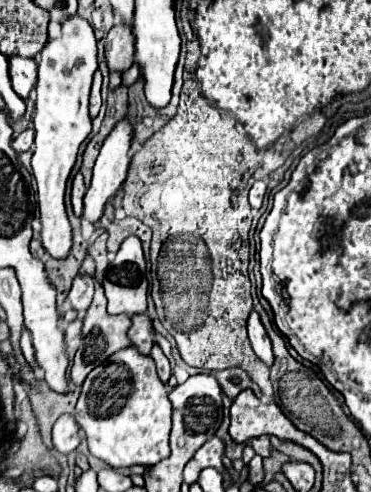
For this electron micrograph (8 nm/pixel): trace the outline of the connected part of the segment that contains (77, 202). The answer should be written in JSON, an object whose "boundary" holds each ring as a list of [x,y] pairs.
{"boundary":[[[77,173],[75,179],[73,179],[73,195],[71,195],[73,211],[75,211],[77,217],[81,217],[81,213],[83,213],[83,197],[85,197],[85,191],[87,191],[87,189],[85,189],[83,177],[81,177],[81,173]]]}

